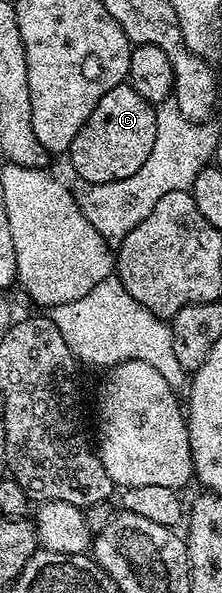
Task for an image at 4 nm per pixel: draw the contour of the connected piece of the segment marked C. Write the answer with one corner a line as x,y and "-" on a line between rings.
130,84
115,86
98,100
94,112
90,112
90,120
82,124
66,154
72,157
72,166
81,183
97,186
121,182
134,176
134,172
146,164
146,156
150,156
150,148
154,148
155,135
156,110
153,103
142,100

